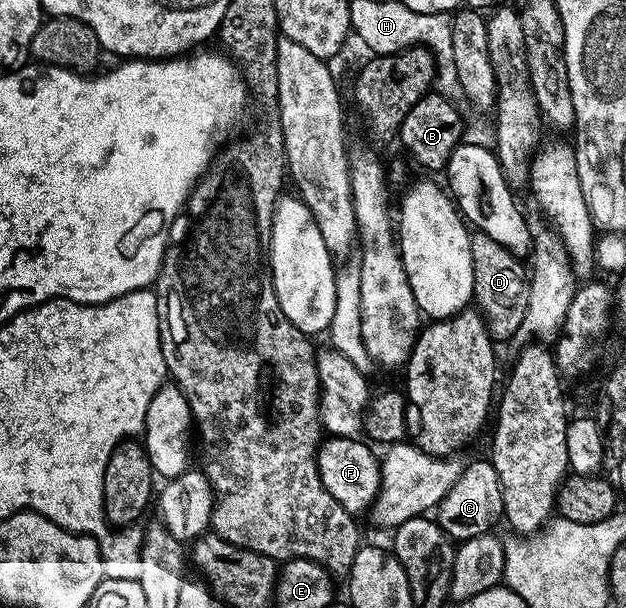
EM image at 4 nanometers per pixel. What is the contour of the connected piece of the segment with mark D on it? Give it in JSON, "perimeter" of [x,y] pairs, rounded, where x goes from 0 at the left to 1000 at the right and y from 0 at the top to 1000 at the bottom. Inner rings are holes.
{"perimeter":[[[767,382],[751,383],[749,406],[756,429],[756,487],[760,508],[789,564],[800,566],[815,556],[824,558],[829,539],[835,533],[835,520],[842,520],[842,462],[840,439],[804,401],[784,395],[784,388]]]}

